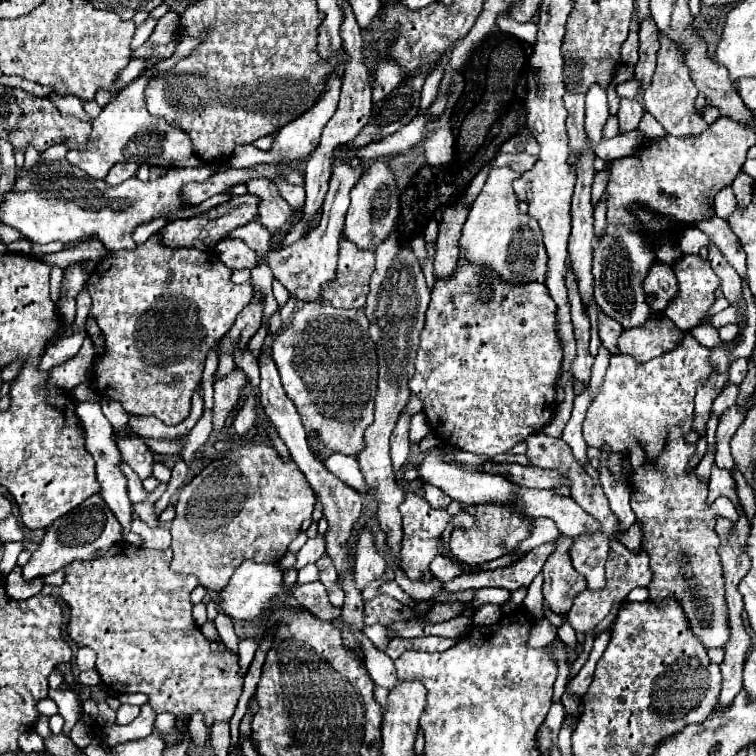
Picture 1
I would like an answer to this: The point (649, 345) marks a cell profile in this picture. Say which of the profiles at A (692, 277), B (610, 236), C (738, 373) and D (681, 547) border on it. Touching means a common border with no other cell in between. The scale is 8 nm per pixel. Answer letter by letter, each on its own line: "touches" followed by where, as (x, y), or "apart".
A: touches (673, 322)
B: touches (641, 324)
C: apart
D: touches (654, 357)

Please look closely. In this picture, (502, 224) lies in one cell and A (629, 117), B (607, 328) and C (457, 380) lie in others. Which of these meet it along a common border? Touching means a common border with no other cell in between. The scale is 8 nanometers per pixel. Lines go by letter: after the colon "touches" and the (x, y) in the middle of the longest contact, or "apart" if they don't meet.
A: apart
B: apart
C: touches (498, 275)

